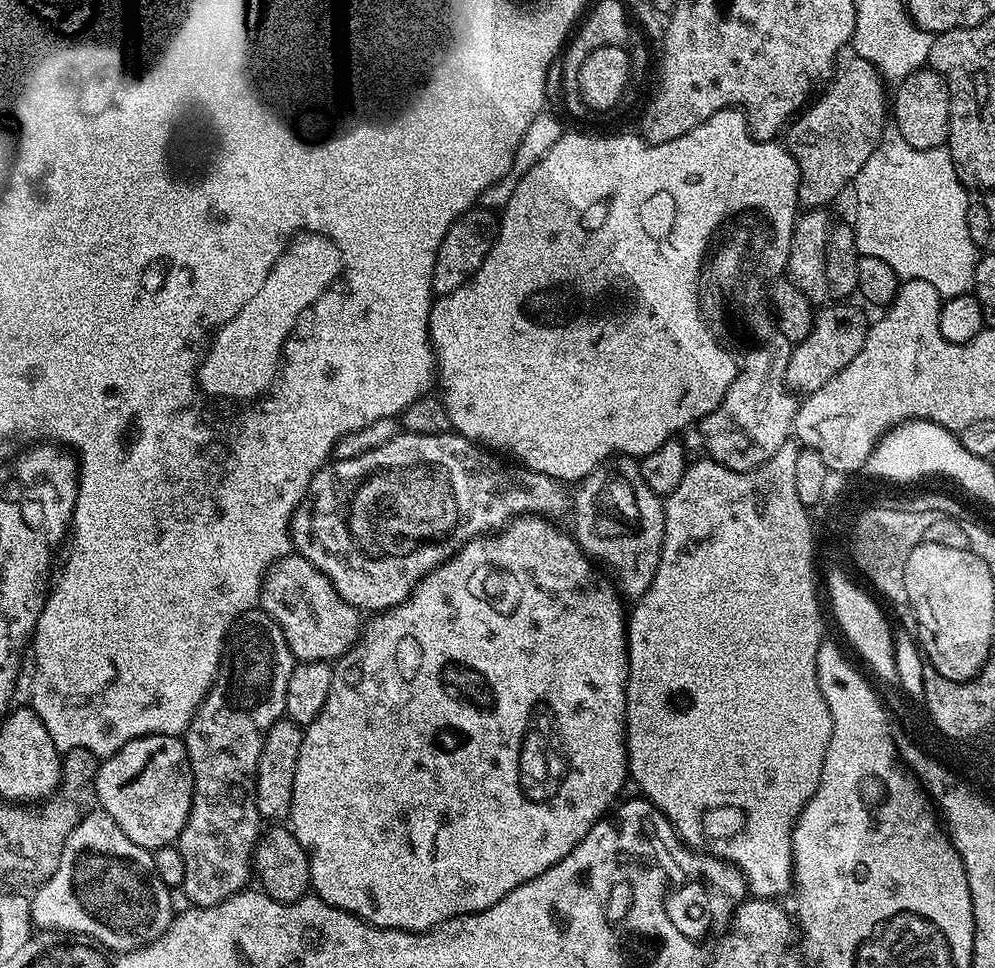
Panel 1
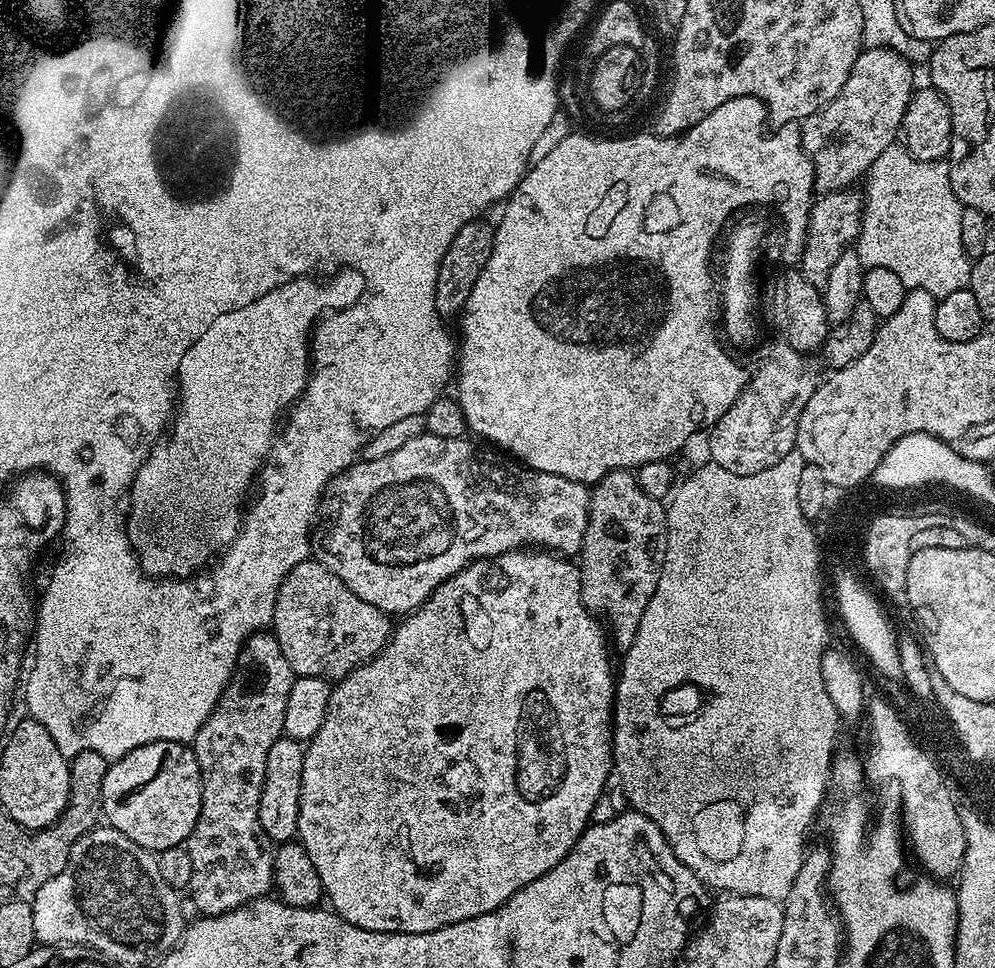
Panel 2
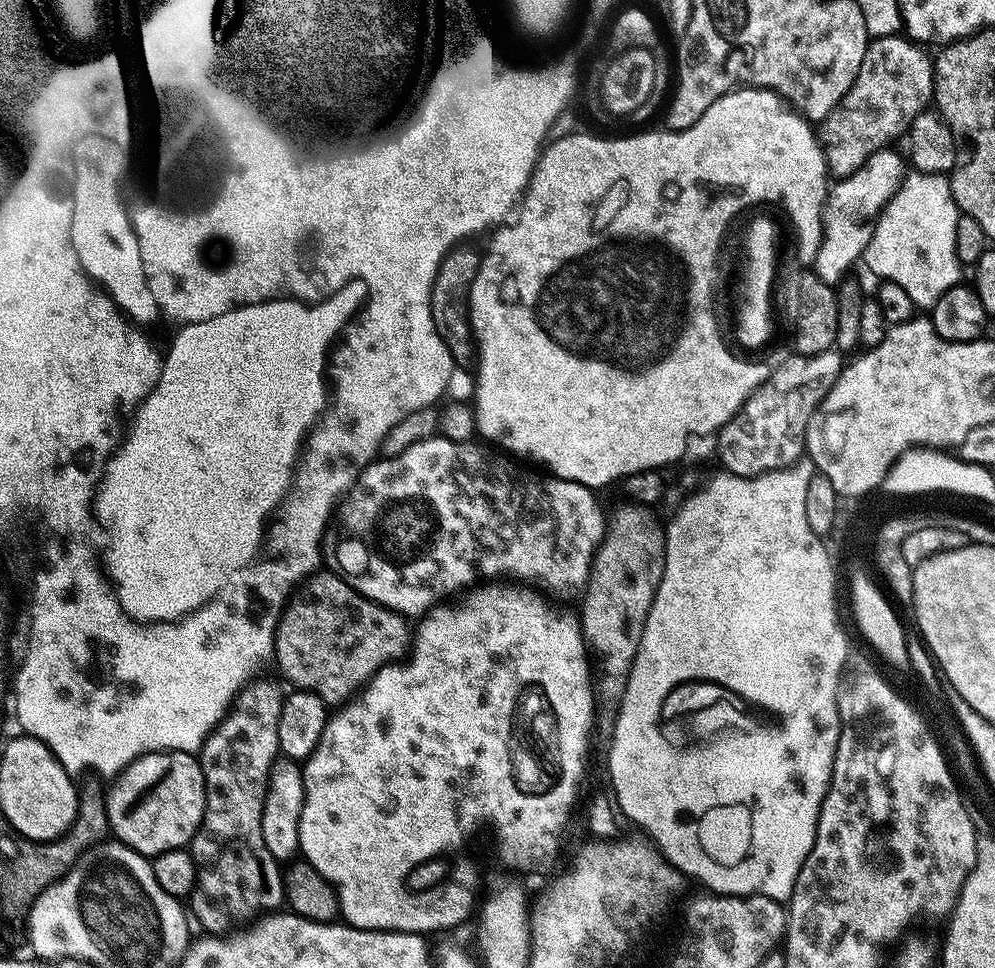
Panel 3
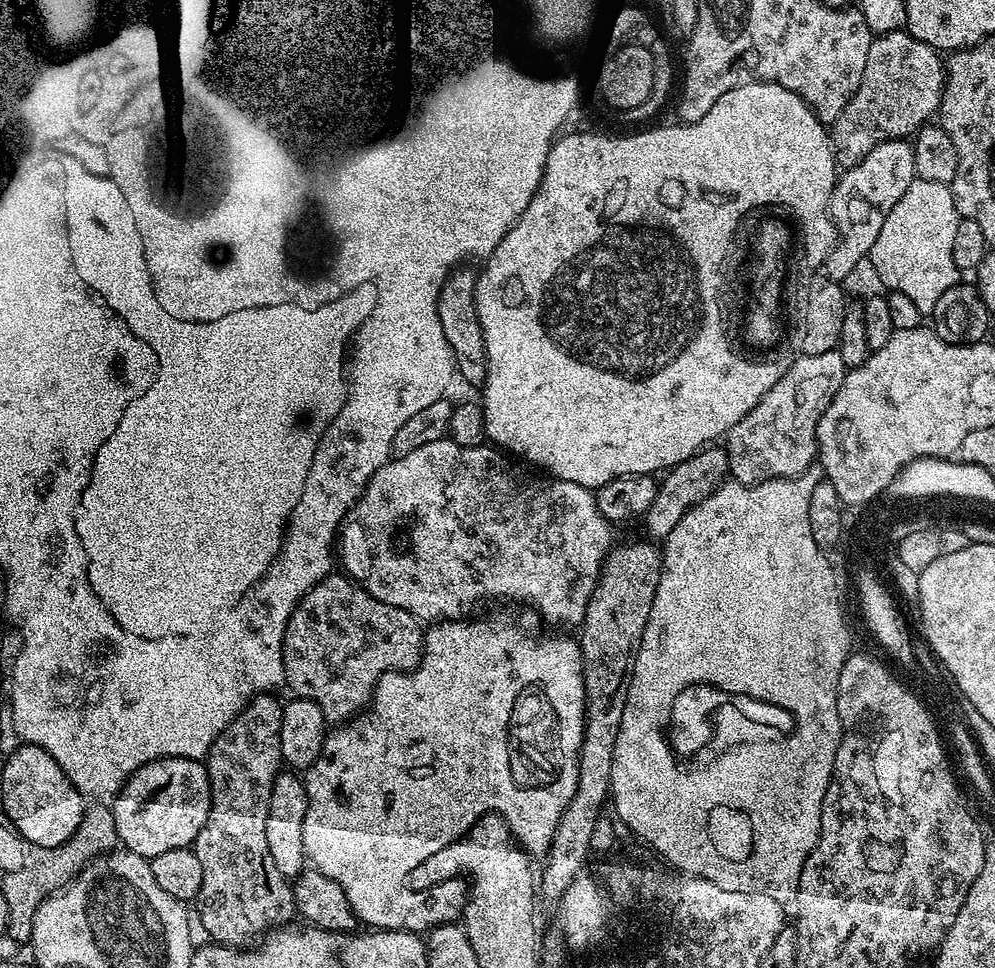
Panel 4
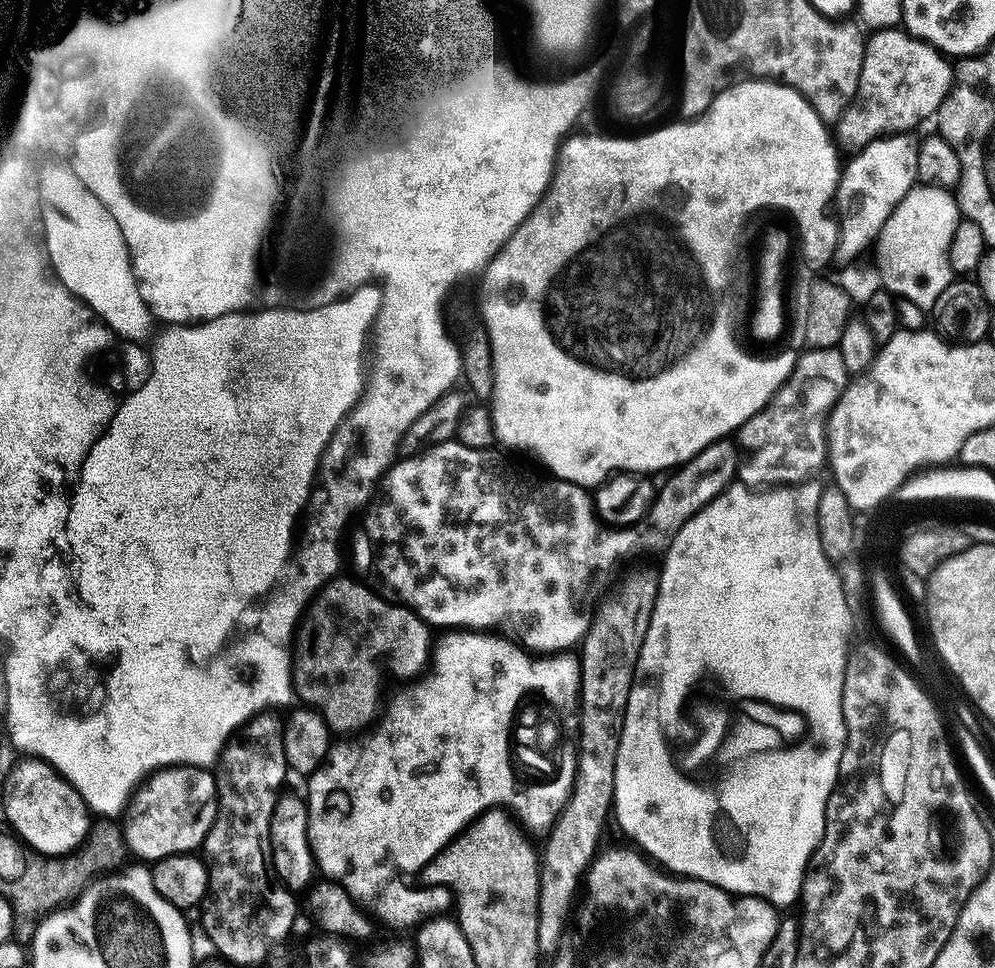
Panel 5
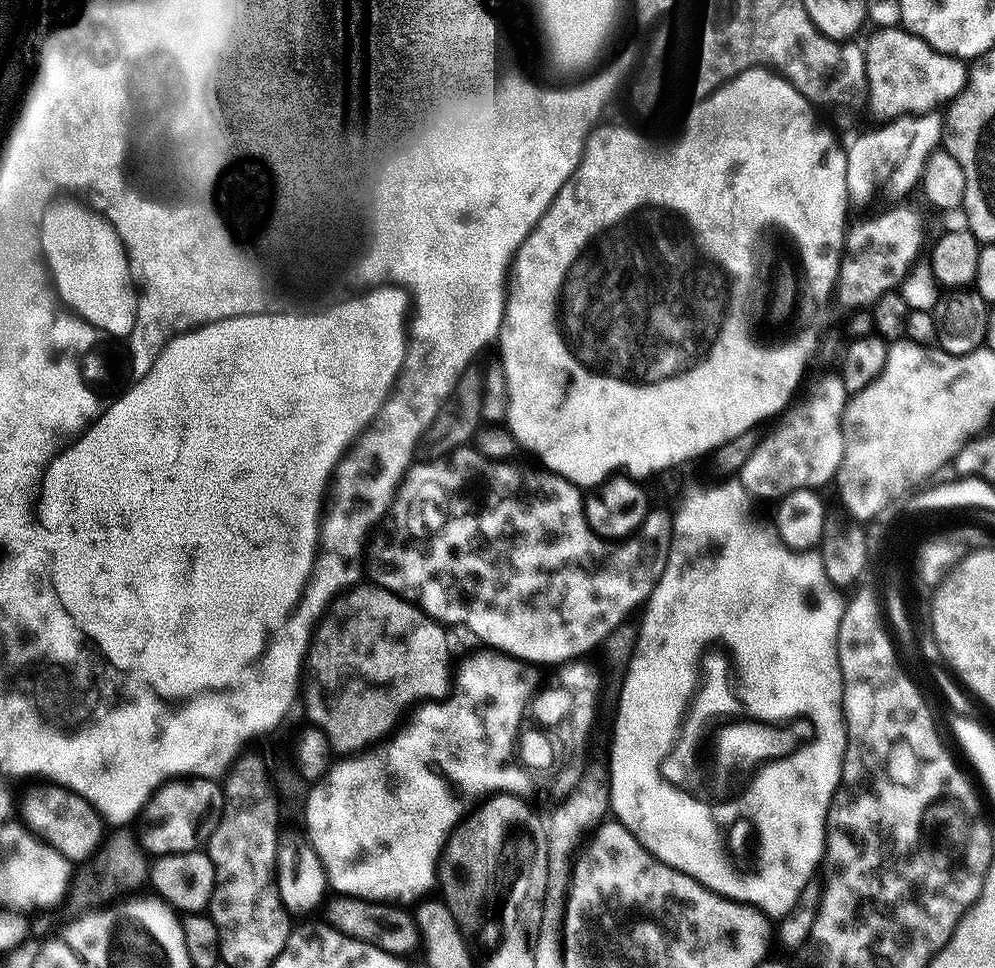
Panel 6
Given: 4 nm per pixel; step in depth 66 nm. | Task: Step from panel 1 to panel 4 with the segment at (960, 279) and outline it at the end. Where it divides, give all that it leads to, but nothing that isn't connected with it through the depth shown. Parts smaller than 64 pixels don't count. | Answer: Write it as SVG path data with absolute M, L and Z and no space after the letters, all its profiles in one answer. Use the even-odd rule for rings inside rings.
M917 178L907 188L903 198L891 208L869 252L868 262L871 262L877 278L885 284L885 289L906 294L922 314L932 313L934 302L938 302L938 298L942 298L942 294L946 294L950 286L958 283L960 271L954 266L953 244L959 219L949 185Z

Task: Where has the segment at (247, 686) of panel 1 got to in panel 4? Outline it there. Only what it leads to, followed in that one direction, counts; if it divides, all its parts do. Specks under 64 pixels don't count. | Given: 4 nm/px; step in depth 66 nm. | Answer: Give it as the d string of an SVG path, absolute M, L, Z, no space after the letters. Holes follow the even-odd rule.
M272 694L252 697L220 731L220 737L209 746L206 757L212 801L206 826L202 826L194 845L198 862L202 862L198 911L212 941L225 948L247 949L269 930L287 925L296 910L289 877L283 876L278 866L274 866L270 845L266 843L266 810L270 810L270 794L276 775L282 771L280 727L284 710L281 701L276 701L274 697Z

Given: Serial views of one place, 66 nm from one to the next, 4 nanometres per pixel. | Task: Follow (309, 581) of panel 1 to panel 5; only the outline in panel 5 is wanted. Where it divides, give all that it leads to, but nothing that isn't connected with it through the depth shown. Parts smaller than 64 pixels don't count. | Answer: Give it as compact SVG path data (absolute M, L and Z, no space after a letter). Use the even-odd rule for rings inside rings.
M337 578L335 580L331 580L330 583L325 584L324 587L321 588L315 596L313 596L311 604L308 605L294 633L292 686L295 695L298 697L298 700L300 700L299 703L318 713L326 722L329 733L336 734L336 732L348 732L344 734L360 734L377 719L378 713L381 711L382 700L380 704L380 687L384 684L384 672L389 672L389 674L396 680L404 680L402 682L415 681L417 677L419 677L421 673L429 667L430 657L434 647L434 635L432 636L433 629L430 625L425 622L418 613L412 611L412 609L404 607L404 605L399 602L393 602L387 595L384 595L385 597L379 596L374 589L367 588L366 585L359 584L356 580L344 579L345 578Z

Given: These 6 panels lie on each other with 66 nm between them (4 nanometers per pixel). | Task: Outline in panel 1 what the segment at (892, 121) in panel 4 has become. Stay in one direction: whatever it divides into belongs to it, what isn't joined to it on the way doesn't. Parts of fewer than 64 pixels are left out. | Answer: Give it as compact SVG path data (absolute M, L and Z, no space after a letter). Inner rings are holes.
M852 58L852 61L843 68L844 65L835 73L831 83L819 93L820 101L817 104L809 103L786 128L788 153L796 159L796 165L800 168L800 203L808 210L823 209L828 206L824 204L838 199L840 191L844 187L847 189L853 183L859 170L886 133L884 116L886 120L886 113L890 108L890 96L889 93L884 93L886 87L884 77L874 65L859 58Z

